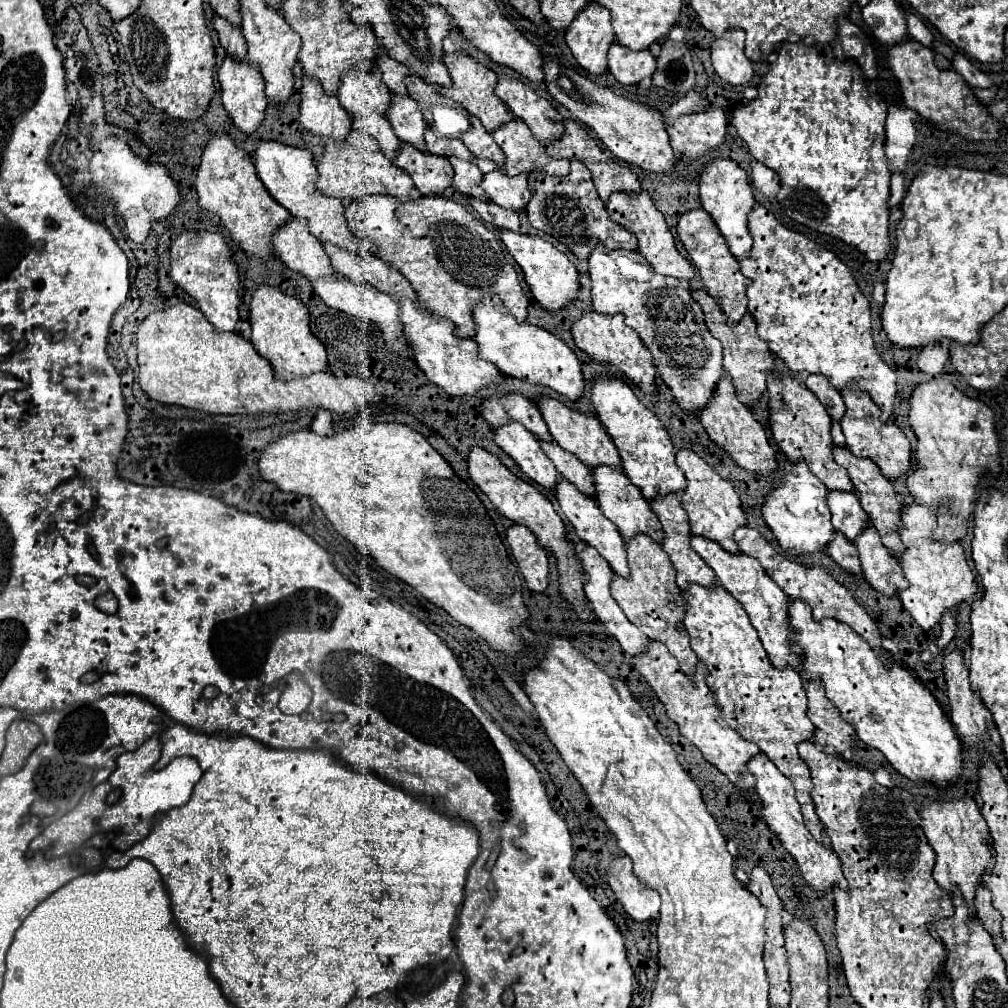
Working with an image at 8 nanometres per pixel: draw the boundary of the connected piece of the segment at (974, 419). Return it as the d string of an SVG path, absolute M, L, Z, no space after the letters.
M943 377L931 379L927 383L919 383L911 391L909 399L909 423L917 435L917 465L913 475L907 477L907 487L913 499L925 507L931 507L937 513L937 531L935 537L941 541L959 541L967 533L967 521L973 513L975 503L975 485L983 471L995 473L999 471L999 455L997 455L997 435L993 411L979 399L965 397L951 381Z

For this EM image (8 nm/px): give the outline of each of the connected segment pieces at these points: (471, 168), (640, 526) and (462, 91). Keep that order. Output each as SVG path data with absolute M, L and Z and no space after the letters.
M449 157L449 163L453 165L453 171L455 171L453 187L457 191L461 191L463 195L473 195L477 199L489 199L485 195L485 191L481 191L481 187L479 187L483 173L475 161L463 161L457 157Z
M597 465L593 469L593 485L595 485L595 499L597 499L599 507L603 509L605 517L611 519L619 527L619 531L625 539L633 537L637 533L645 533L645 535L653 537L657 543L661 543L663 529L661 529L661 523L657 521L657 515L651 511L651 505L643 497L641 489L635 487L621 469L609 467L609 465Z
M465 51L445 53L443 55L443 63L445 63L445 67L447 67L449 75L451 75L453 85L451 87L439 87L441 95L445 95L445 97L449 97L449 99L453 99L457 103L461 103L471 115L479 117L481 123L485 125L485 129L489 129L489 131L493 131L501 123L513 119L513 113L509 111L509 107L501 99L497 99L497 95L493 91L495 85L497 85L497 75L489 67L485 67L483 63L479 63L477 59L473 59Z

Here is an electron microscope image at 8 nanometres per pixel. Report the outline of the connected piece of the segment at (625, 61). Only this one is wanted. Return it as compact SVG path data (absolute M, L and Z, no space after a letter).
M613 43L609 49L609 71L623 85L639 83L645 77L651 77L655 71L655 57L649 49L633 51L621 43Z

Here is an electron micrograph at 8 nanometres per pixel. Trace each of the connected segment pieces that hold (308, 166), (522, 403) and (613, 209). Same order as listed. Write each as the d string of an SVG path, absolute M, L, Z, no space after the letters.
M259 141L255 145L255 153L253 153L253 163L257 169L259 179L263 181L265 189L295 217L305 217L309 223L309 231L319 239L319 241L329 241L341 249L347 251L355 251L359 255L367 255L371 253L373 245L367 239L359 239L355 237L349 227L347 221L343 217L343 203L335 197L323 195L317 187L317 169L313 163L313 155L307 149L299 149L299 147L289 147L285 143L279 141Z
M519 391L505 393L505 395L493 395L493 397L483 399L481 401L481 415L493 427L503 425L505 421L519 421L531 433L535 433L535 437L541 437L545 441L553 439L537 405Z
M615 191L611 193L609 201L607 201L607 211L611 215L611 219L619 225L623 225L627 231L631 231L637 237L637 249L639 253L647 259L647 263L661 275L671 275L671 277L685 277L691 279L695 275L691 263L677 251L673 235L665 223L663 213L655 207L653 199L649 197L647 191L639 191L639 193L627 193L627 191Z

